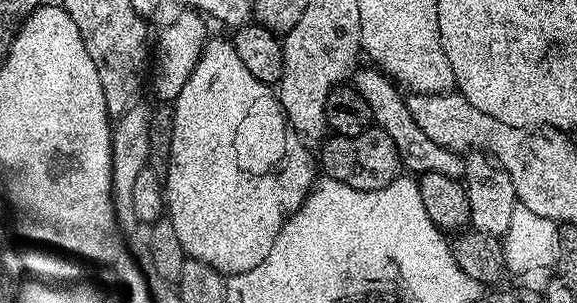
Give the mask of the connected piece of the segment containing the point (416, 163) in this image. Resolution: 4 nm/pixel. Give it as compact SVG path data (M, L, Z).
M377 68L362 69L355 69L352 85L360 92L360 96L364 96L364 100L368 100L368 108L372 108L377 129L388 132L388 136L392 136L392 144L396 144L403 167L407 171L415 170L410 172L418 176L428 172L440 172L444 176L461 179L466 173L465 157L448 148L440 148L436 140L428 140L428 136L424 136L424 128L420 128L420 124L412 120L412 112L408 108L403 91L383 71Z

